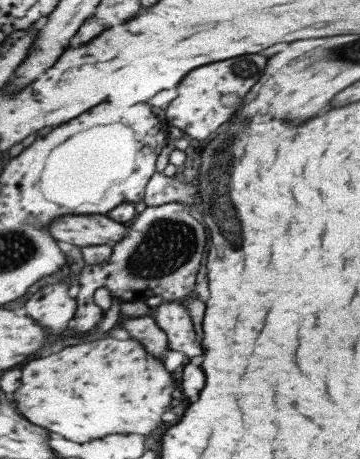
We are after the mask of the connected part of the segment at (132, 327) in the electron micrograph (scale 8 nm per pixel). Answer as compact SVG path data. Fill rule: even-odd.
M125 318L121 328L125 328L131 338L141 342L149 354L153 354L153 356L165 354L165 350L167 350L167 336L155 324L153 318Z

